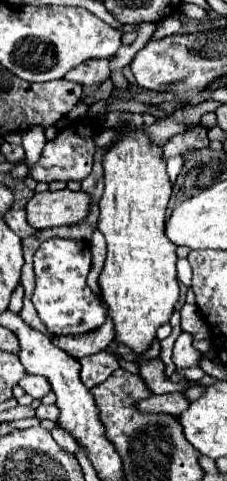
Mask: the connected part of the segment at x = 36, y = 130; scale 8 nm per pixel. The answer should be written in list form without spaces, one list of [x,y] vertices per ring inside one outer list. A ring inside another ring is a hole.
[[[36,125],[28,131],[22,133],[22,147],[26,151],[26,165],[34,165],[38,161],[38,157],[42,155],[42,149],[46,145],[46,137],[44,137],[44,127]]]

